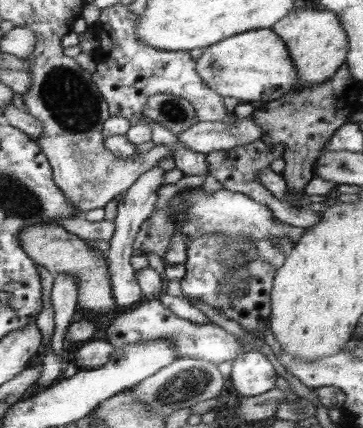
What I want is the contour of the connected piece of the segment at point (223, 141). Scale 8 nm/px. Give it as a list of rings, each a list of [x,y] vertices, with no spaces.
[[[235,116],[235,121],[229,124],[198,121],[191,129],[177,135],[177,140],[194,152],[201,152],[207,156],[255,142],[261,138],[261,134],[263,129],[259,127],[259,124],[255,124],[255,118]]]

